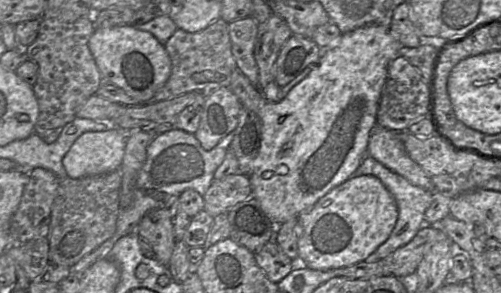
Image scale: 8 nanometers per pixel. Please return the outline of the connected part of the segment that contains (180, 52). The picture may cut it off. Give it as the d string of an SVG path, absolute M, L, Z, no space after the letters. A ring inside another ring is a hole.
M219 18L196 33L177 28L164 47L171 61L171 73L150 102L172 99L193 91L199 91L207 96L214 90L229 87L237 64L231 50L229 23L223 19Z

